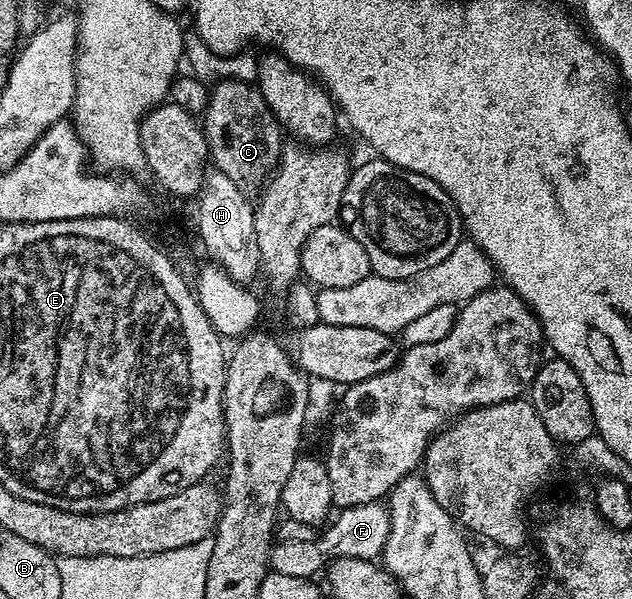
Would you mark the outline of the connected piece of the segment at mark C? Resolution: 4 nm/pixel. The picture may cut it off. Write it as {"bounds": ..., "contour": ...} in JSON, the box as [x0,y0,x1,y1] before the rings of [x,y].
{"bounds":[203,79,282,189],"contour":[[[225,79],[222,83],[212,84],[209,104],[203,114],[203,130],[213,141],[225,135],[221,139],[221,148],[215,151],[215,167],[227,173],[227,177],[231,177],[231,181],[242,189],[260,188],[281,157],[282,125],[252,82],[239,83],[235,79]]]}

